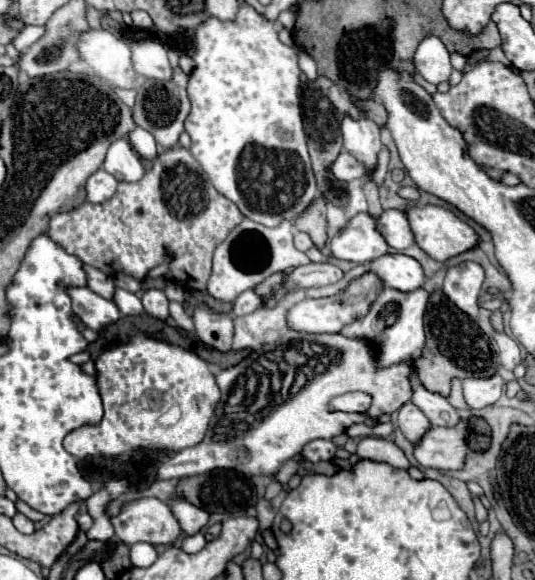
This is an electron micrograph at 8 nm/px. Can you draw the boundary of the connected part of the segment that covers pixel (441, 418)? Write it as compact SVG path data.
M415 374L411 376L411 382L415 390L413 400L417 400L417 408L433 422L433 426L455 426L461 420L459 412L443 396L427 392Z

